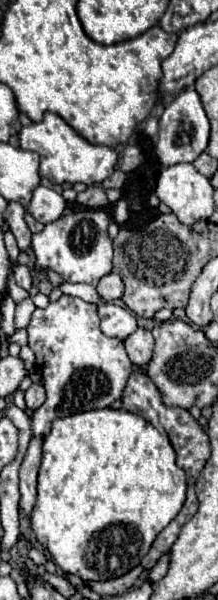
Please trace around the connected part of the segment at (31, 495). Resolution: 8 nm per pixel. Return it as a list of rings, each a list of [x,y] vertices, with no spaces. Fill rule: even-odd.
[[[33,436],[25,454],[25,460],[19,470],[19,488],[21,488],[21,502],[19,508],[29,516],[37,498],[37,474],[39,474],[39,464],[41,464],[41,446],[43,438]]]

